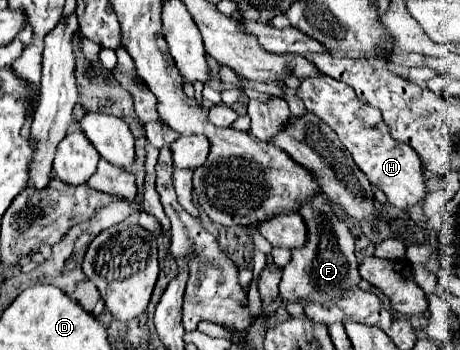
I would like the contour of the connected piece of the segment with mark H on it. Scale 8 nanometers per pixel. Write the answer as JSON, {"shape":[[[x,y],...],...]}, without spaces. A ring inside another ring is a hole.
{"shape":[[[327,75],[309,77],[301,81],[297,89],[297,97],[305,103],[307,111],[317,115],[337,133],[339,141],[351,153],[355,165],[367,175],[369,183],[375,189],[381,189],[385,193],[391,205],[399,209],[407,209],[425,199],[427,189],[423,185],[423,171],[415,151],[403,143],[397,143],[389,135],[389,129],[381,119],[381,111],[359,101],[355,91],[349,85]]]}

